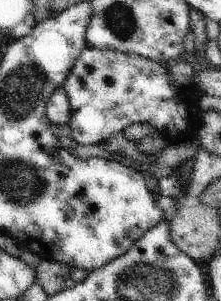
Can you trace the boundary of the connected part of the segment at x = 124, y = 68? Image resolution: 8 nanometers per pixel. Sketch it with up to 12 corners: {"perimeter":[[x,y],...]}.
{"perimeter":[[86,46],[62,86],[70,138],[131,124],[197,136],[200,98],[172,63]]}

